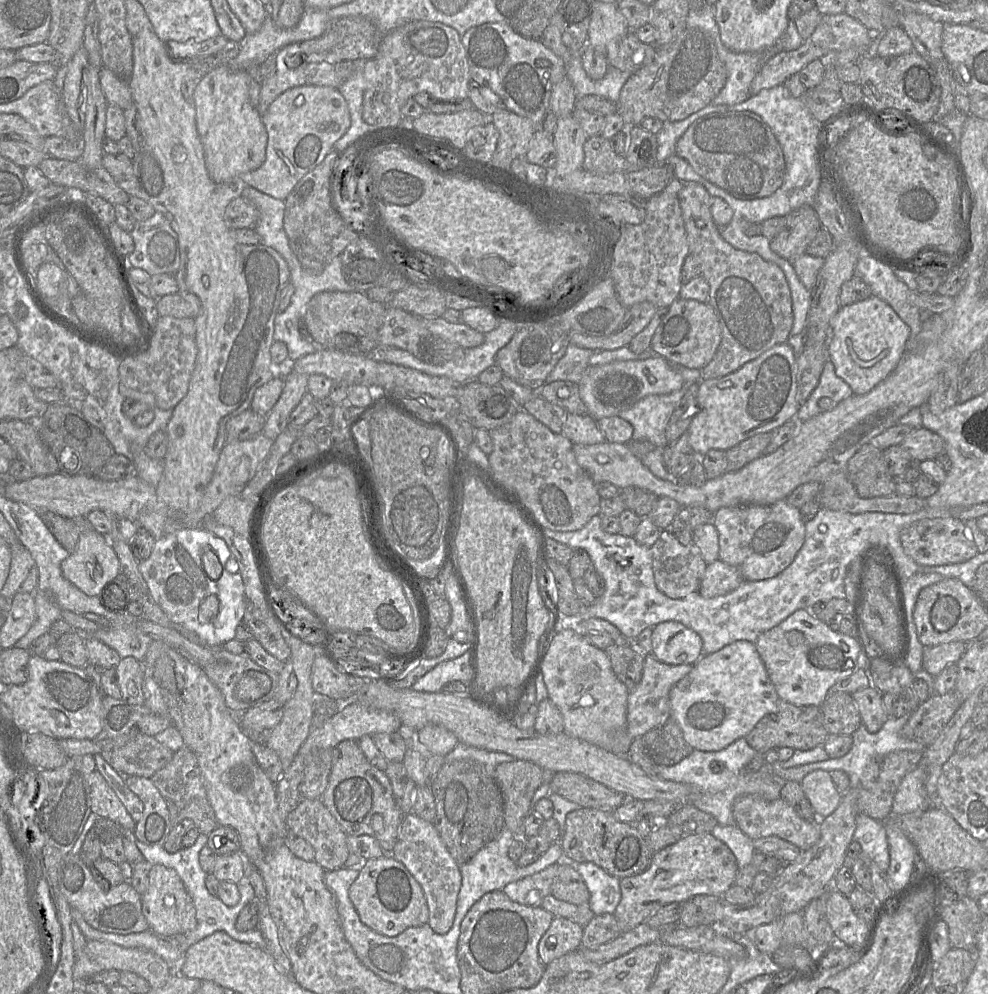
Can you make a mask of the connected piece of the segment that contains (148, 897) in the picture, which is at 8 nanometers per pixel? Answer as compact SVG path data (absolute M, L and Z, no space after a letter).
M161 864L151 866L146 892L141 896L142 912L149 929L161 937L172 937L193 931L197 926L196 909L177 872Z

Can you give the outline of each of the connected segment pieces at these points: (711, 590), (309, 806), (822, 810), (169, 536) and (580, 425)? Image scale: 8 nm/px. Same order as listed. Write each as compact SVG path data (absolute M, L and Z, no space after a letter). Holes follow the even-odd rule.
M717 559L707 565L698 593L704 598L725 595L745 581L737 568Z
M302 799L288 815L286 824L290 834L303 838L313 847L315 851L314 861L323 869L333 871L343 867L350 855L347 847L347 835L324 806L321 799Z
M814 770L801 781L802 789L816 812L815 821L819 824L838 807L841 794L831 775L825 770Z
M201 526L186 527L167 532L156 539L149 558L138 564L138 570L153 600L175 628L182 634L194 634L198 644L206 647L222 647L234 639L236 628L244 616L246 599L241 574L230 573L224 568L231 555L223 539ZM206 546L215 553L223 567L218 580L210 579L204 571L201 556ZM209 596L215 596L218 600L217 611L212 617L204 615L201 611L202 603Z
M567 413L561 434L573 444L593 445L606 442L597 421L589 415Z

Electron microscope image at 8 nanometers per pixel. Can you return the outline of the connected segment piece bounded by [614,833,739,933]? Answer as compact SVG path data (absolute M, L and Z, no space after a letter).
M712 833L689 835L679 839L654 853L645 872L620 879L621 901L614 915L621 932L634 929L667 904L684 903L697 895L722 897L735 884L738 870L733 852Z

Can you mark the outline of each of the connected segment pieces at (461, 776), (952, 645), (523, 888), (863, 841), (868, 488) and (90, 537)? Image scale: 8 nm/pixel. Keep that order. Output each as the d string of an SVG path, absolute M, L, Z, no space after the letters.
M472 759L444 763L431 790L436 806L433 825L459 866L471 860L503 831L505 821L502 794L495 778L486 772L481 763Z
M962 641L943 643L932 647L925 647L922 654L922 668L932 676L937 676L947 665L957 663L967 649L967 644Z
M560 863L548 866L546 869L520 880L508 883L503 892L519 904L539 907L543 899L552 892L552 884L558 874Z
M859 802L858 809L853 840L860 843L866 858L887 872L890 866L890 854L885 825L862 813Z
M871 443L863 445L848 461L846 474L862 498L895 494L893 476L883 458L883 451Z
M84 528L75 551L61 563L62 575L87 596L99 596L103 588L120 573L119 559L107 537L93 528Z

